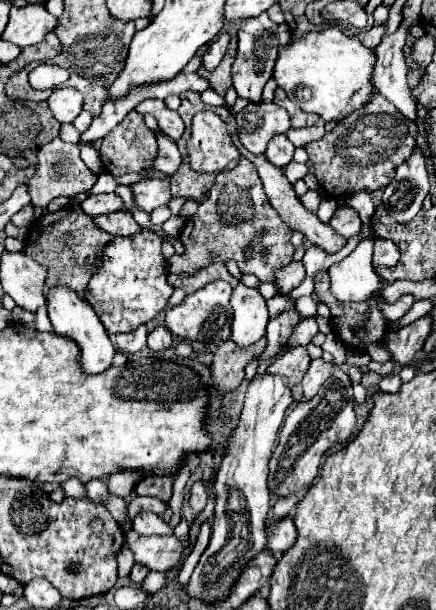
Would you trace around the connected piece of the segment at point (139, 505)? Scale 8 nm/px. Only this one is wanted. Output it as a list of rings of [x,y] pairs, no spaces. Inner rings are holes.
[[[135,497],[135,499],[129,503],[129,523],[127,523],[127,525],[121,525],[125,533],[131,529],[131,519],[133,519],[139,511],[153,511],[153,513],[161,515],[161,513],[167,511],[167,503],[161,501],[159,497]]]

